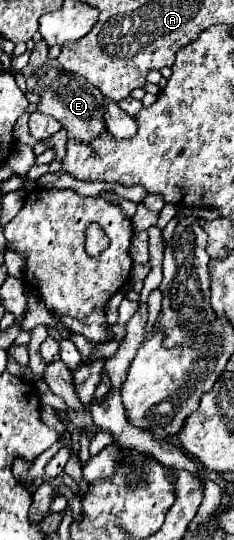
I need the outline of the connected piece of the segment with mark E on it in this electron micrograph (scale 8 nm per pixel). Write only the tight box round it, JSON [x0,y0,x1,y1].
[21,40,105,142]

